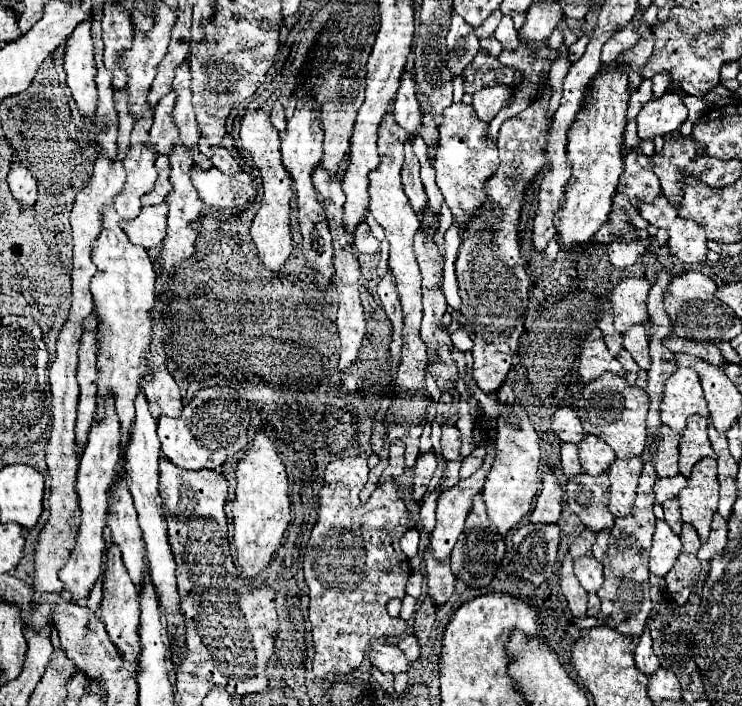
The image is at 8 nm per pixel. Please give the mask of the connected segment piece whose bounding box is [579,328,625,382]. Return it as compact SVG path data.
M593 328L581 348L579 374L583 382L591 382L597 380L603 372L625 376L625 368L621 366L621 362L607 352L607 346L603 344L603 334L599 332L599 328Z

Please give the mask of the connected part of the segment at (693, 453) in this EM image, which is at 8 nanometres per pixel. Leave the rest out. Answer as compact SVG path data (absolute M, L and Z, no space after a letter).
M691 416L687 420L687 430L681 434L679 444L679 472L689 478L693 466L703 458L715 458L707 436L707 420L701 416Z

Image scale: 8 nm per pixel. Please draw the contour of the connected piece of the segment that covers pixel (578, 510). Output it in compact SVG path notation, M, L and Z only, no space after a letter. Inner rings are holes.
M579 474L567 482L567 504L581 518L581 522L593 532L603 532L613 528L615 516L607 508L609 492L607 474L597 478L589 474Z

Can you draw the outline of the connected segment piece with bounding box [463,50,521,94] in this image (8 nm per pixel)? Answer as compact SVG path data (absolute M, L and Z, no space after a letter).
M479 50L475 60L465 68L465 92L473 94L481 90L483 86L493 86L493 84L509 84L517 86L521 82L521 72L515 68L501 66L497 58L489 56L485 50Z

